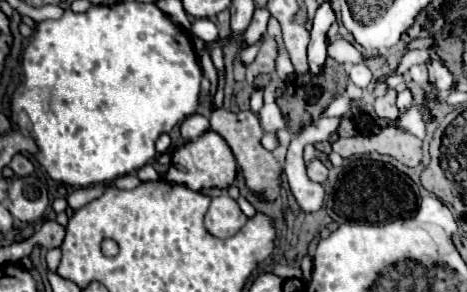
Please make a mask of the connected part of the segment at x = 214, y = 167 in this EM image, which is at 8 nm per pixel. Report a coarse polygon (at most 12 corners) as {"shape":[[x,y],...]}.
{"shape":[[217,132],[173,152],[167,182],[227,190],[237,162]]}

